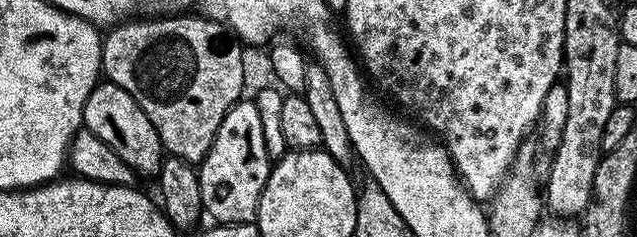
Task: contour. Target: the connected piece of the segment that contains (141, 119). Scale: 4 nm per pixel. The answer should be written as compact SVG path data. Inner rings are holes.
M110 82L96 84L85 102L83 122L90 132L97 134L97 138L101 138L101 142L105 142L105 146L113 146L113 150L117 150L117 154L121 154L123 161L135 173L158 173L163 164L165 149L153 122L149 122L145 110L141 110L141 106L137 106L133 94L121 90L121 86Z

